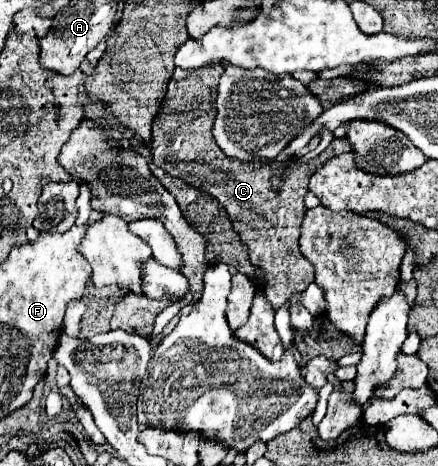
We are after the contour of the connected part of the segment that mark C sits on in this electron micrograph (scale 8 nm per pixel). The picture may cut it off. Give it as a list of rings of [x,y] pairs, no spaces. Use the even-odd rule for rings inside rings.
[[[204,65],[204,69],[174,69],[168,83],[162,107],[152,123],[152,159],[172,177],[188,181],[188,185],[210,193],[226,209],[232,227],[248,245],[250,263],[258,267],[256,289],[266,295],[276,311],[292,293],[304,291],[314,281],[314,269],[298,249],[300,223],[306,213],[304,197],[308,193],[308,179],[312,173],[332,157],[349,152],[351,147],[344,137],[332,139],[328,149],[310,163],[298,163],[296,159],[278,163],[260,159],[254,163],[242,163],[226,157],[212,137],[212,121],[216,117],[216,93],[218,81],[224,73],[224,65]],[[278,171],[290,171],[286,187],[280,193],[268,189],[272,175]]]

